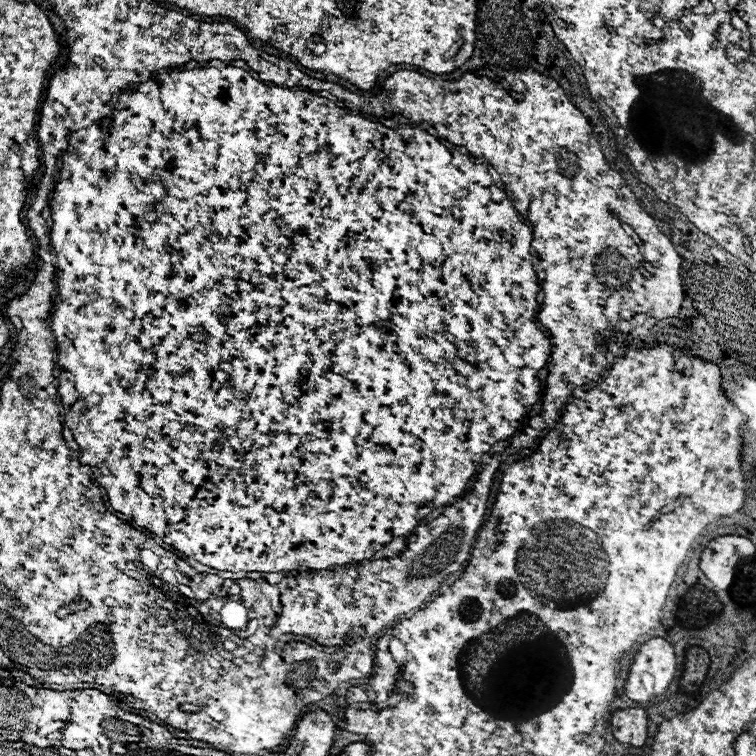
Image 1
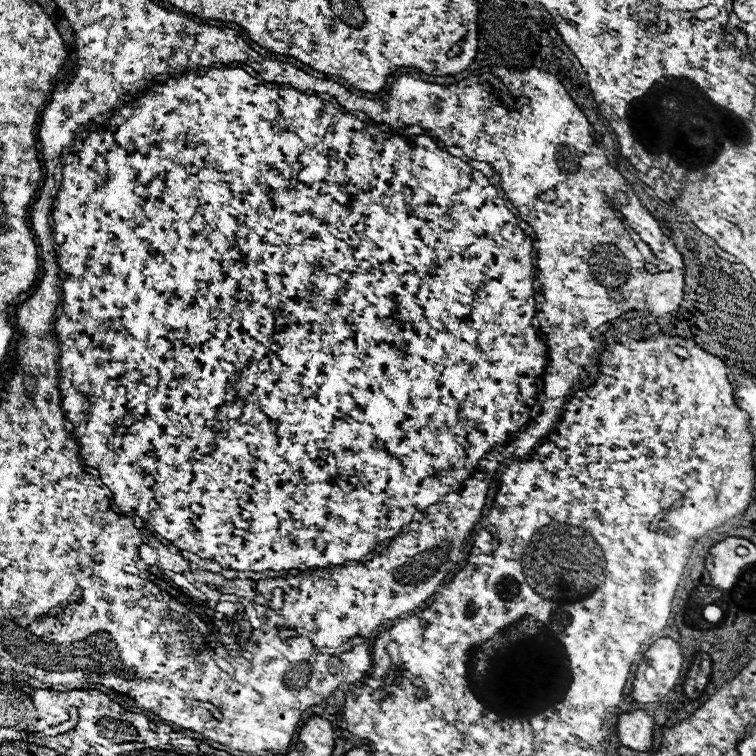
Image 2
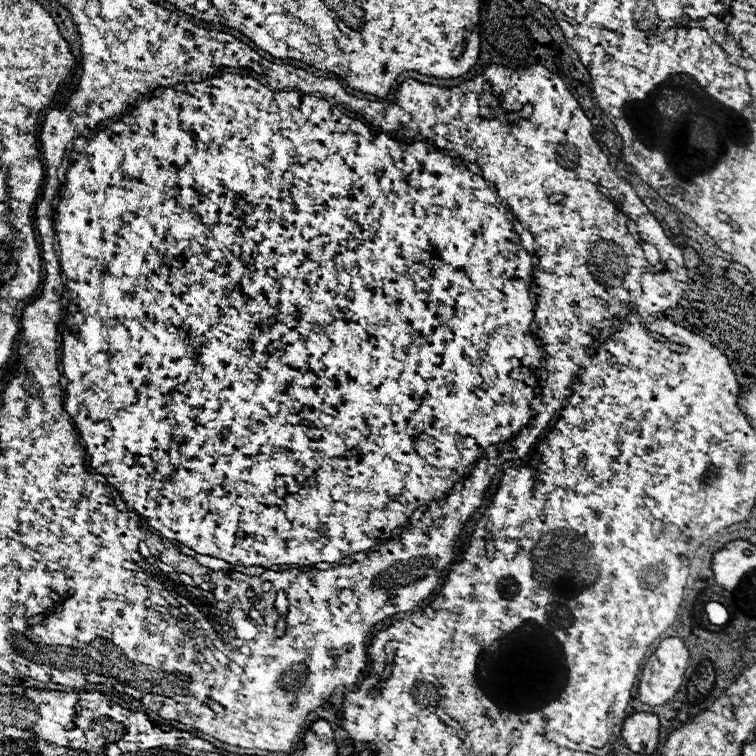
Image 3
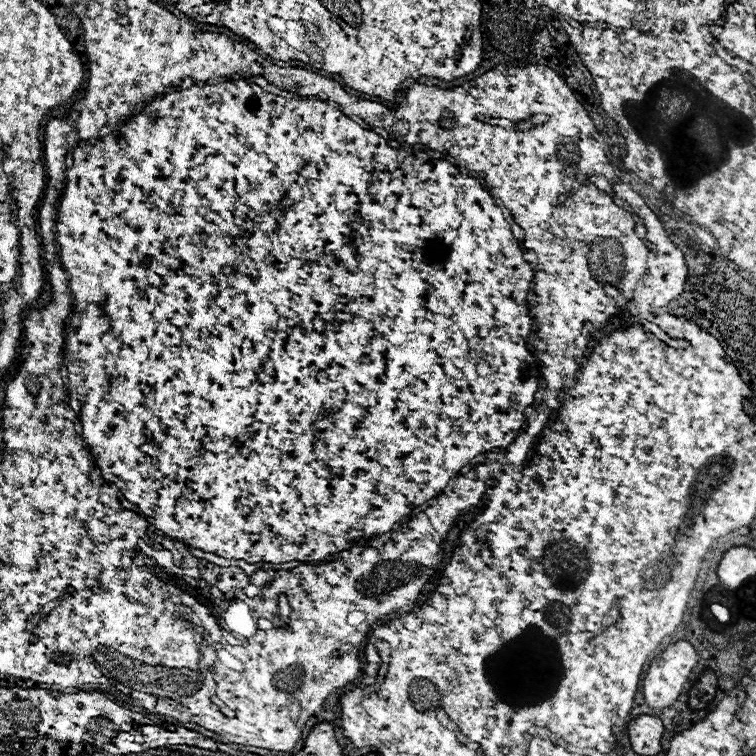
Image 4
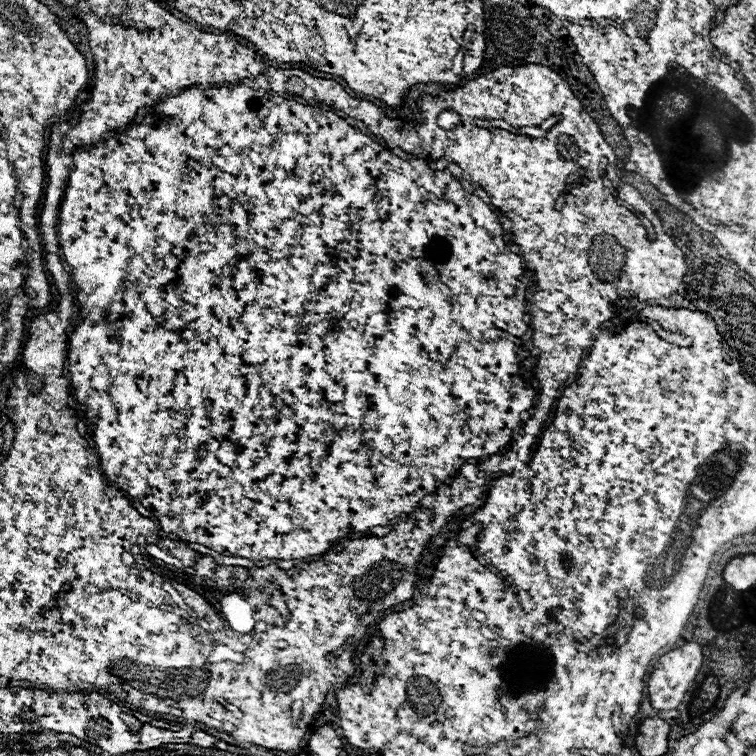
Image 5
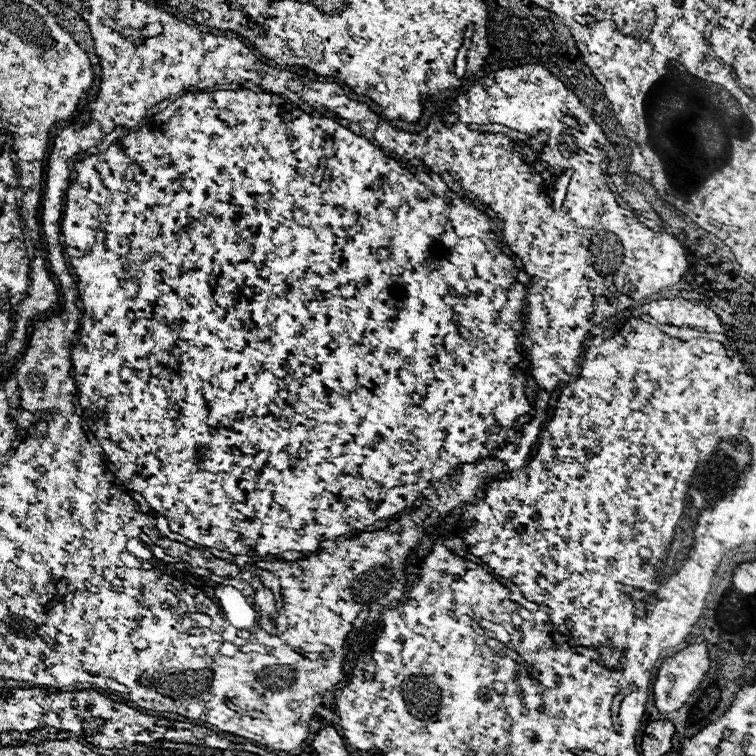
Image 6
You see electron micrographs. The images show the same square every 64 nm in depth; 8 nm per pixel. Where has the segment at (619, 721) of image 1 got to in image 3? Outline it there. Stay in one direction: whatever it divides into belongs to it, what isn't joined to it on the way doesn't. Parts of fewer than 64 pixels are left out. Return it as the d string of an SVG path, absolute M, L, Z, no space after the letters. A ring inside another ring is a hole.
M636 712L622 724L622 740L632 752L652 754L658 746L658 728L660 722L654 714Z

